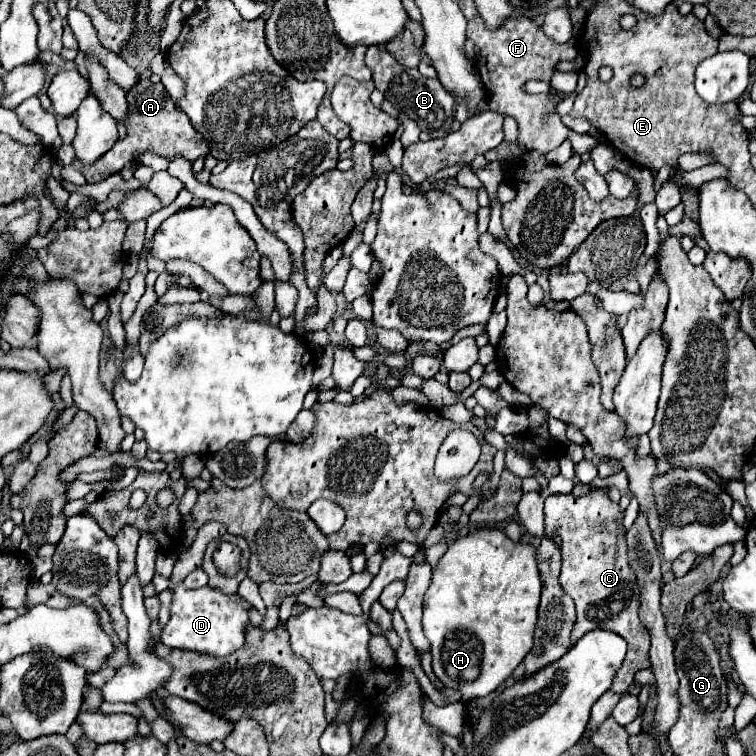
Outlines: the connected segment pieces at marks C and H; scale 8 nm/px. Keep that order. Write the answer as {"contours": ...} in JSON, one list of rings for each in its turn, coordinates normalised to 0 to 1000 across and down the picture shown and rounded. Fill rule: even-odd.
{"contours":[[[[788,647],[772,657],[759,657],[759,655],[728,655],[722,660],[722,708],[730,710],[730,705],[738,705],[743,710],[743,755],[741,755],[741,774],[746,784],[751,784],[759,798],[762,798],[762,824],[757,832],[757,853],[775,840],[783,832],[804,832],[820,840],[831,851],[831,864],[823,877],[823,882],[815,888],[815,898],[810,903],[810,914],[815,917],[828,917],[831,909],[839,901],[839,890],[847,885],[860,882],[860,837],[857,832],[847,824],[844,819],[844,774],[841,774],[841,761],[831,747],[828,737],[828,713],[825,713],[825,679],[820,676],[817,665],[807,663],[799,647]]],[[[635,700],[635,702],[624,702],[619,710],[611,710],[606,716],[601,716],[590,734],[582,739],[582,745],[574,753],[571,761],[571,771],[561,787],[561,837],[571,853],[571,882],[577,896],[587,903],[587,909],[593,911],[603,911],[611,917],[611,930],[616,933],[622,925],[635,925],[648,919],[651,914],[656,914],[675,893],[677,888],[685,882],[685,877],[698,866],[698,861],[706,853],[706,832],[709,832],[709,821],[712,821],[712,798],[714,798],[714,758],[712,758],[712,747],[709,747],[709,726],[704,721],[696,718],[680,718],[669,710],[667,702],[661,700]]]]}

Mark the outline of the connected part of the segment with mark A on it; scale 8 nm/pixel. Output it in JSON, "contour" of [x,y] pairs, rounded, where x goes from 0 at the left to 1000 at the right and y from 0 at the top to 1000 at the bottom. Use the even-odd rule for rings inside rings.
{"contour":[[[185,102],[183,110],[167,123],[167,134],[169,134],[169,157],[164,160],[167,183],[156,185],[140,205],[135,205],[119,221],[108,221],[98,210],[98,221],[111,229],[114,242],[138,239],[140,234],[156,229],[169,216],[177,216],[177,208],[193,200],[206,202],[222,213],[228,213],[230,208],[243,208],[251,216],[275,205],[275,192],[270,189],[270,184],[265,184],[265,176],[257,173],[251,157],[233,142],[233,136],[228,136],[228,128],[217,120],[214,110],[201,110],[196,102]]]}

